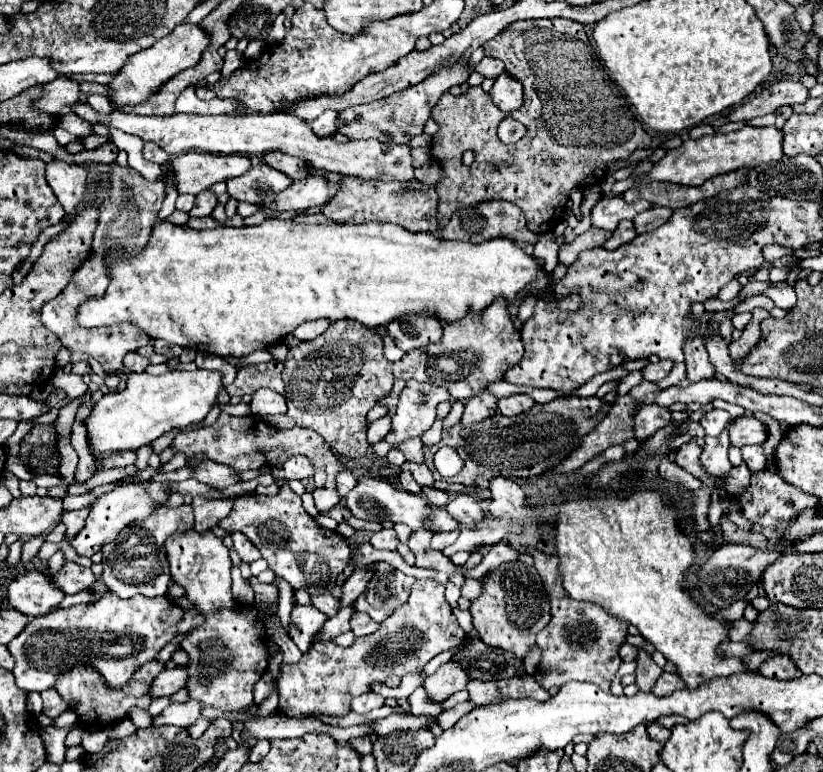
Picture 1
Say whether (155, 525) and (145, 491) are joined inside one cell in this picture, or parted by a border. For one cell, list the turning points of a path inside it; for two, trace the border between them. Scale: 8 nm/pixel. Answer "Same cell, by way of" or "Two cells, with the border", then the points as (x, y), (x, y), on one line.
Two cells, with the border (101, 551), (102, 546), (116, 540), (118, 534), (121, 534), (123, 529), (133, 525), (134, 522), (149, 518), (156, 510), (164, 506)

